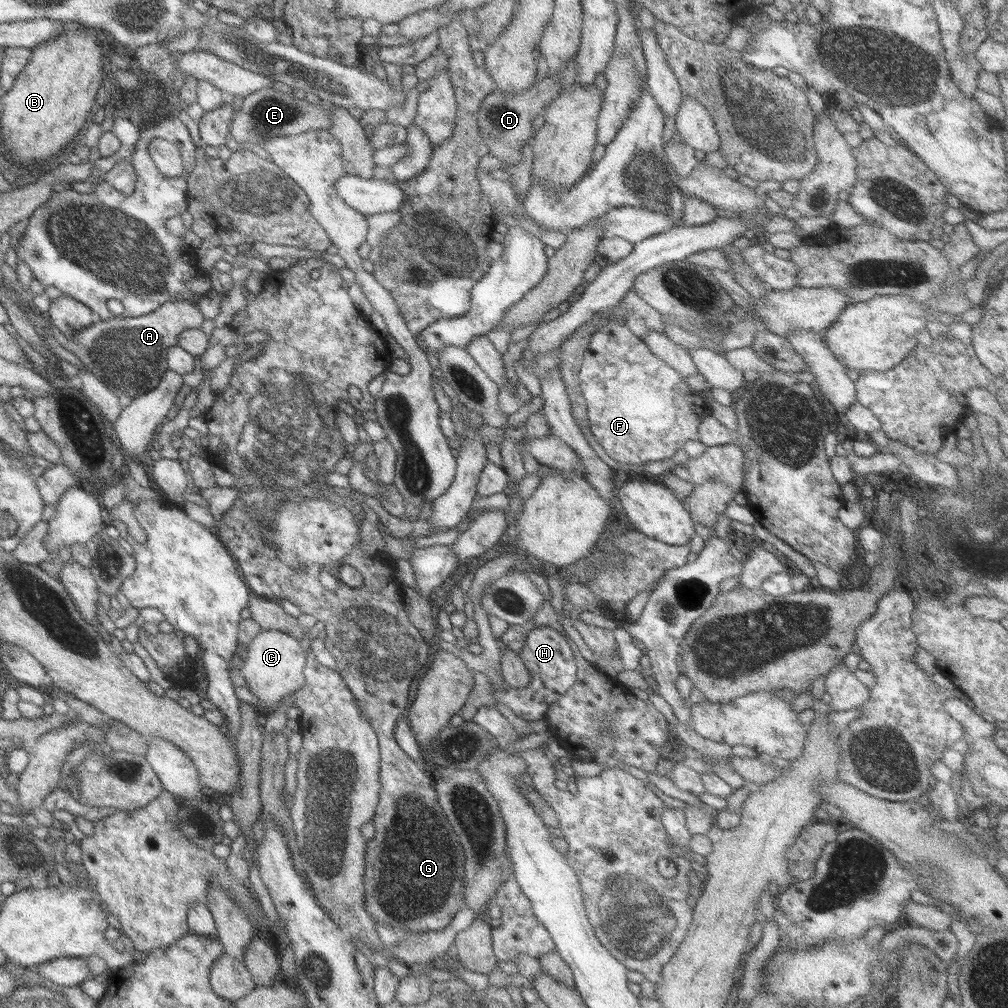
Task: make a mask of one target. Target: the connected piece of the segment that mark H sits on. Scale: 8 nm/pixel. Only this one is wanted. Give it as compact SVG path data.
M540 626L530 630L523 644L518 657L530 674L529 682L525 686L513 688L501 680L498 685L490 684L490 695L494 702L506 706L515 716L528 722L535 722L543 719L548 708L576 681L576 664L573 664L573 654L567 646L563 633L552 628Z

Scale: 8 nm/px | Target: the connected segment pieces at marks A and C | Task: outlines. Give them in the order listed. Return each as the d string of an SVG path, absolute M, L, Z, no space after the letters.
M9 288L4 290L25 316L36 322L37 328L49 334L57 344L69 351L83 367L91 371L111 392L117 396L123 395L133 399L141 396L157 386L161 375L167 371L165 352L177 345L177 337L188 329L200 329L204 317L199 313L198 306L187 302L167 302L155 311L144 316L120 318L118 316L109 320L96 320L91 326L75 332L71 338L61 336L57 328L47 322L47 329L43 329L43 318L29 304L19 302L15 292Z
M260 630L249 641L238 674L245 681L249 692L261 702L260 705L253 705L259 715L264 714L265 707L275 704L303 684L302 670L305 657L306 652L299 645L299 641L280 630Z

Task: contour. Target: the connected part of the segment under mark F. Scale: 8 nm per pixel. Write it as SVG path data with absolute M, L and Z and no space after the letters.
M622 319L605 323L591 334L577 378L586 404L588 430L604 454L616 463L640 466L665 458L681 460L683 444L687 440L697 440L697 426L709 414L701 393L690 389L685 377L657 359L642 340L624 326Z

